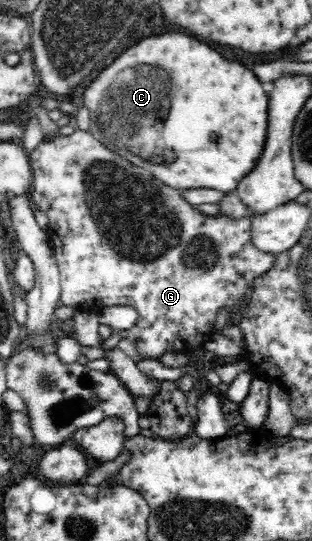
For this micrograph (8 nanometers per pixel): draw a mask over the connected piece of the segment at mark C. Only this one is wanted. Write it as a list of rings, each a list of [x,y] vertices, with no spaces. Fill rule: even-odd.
[[[175,32],[145,38],[139,44],[131,46],[127,52],[123,52],[109,68],[101,71],[99,76],[85,89],[83,103],[90,112],[91,126],[89,132],[96,140],[99,140],[107,148],[132,162],[135,166],[149,170],[153,176],[157,176],[161,182],[174,189],[187,190],[205,187],[221,192],[233,192],[239,182],[257,166],[266,145],[267,126],[269,126],[269,114],[267,114],[269,95],[265,92],[263,84],[259,82],[259,78],[249,68],[245,68],[243,64],[223,58],[217,50],[209,48],[207,44],[203,44],[203,42],[199,42],[191,36],[183,36],[183,34],[175,34]]]

